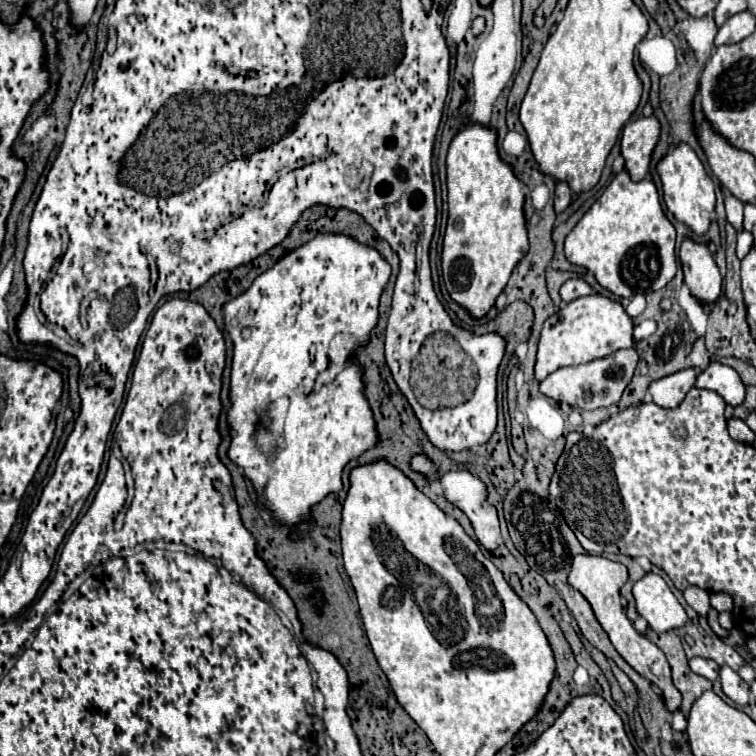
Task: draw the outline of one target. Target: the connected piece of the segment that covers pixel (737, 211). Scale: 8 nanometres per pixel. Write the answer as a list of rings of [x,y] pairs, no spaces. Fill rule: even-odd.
[[[726,194],[726,216],[728,216],[728,222],[734,226],[734,228],[742,228],[742,202],[732,196],[732,194]]]

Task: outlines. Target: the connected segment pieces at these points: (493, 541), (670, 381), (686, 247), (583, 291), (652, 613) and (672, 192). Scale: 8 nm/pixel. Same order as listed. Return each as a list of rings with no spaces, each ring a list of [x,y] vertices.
[[[414,456],[414,458],[412,458],[412,468],[414,468],[416,472],[426,474],[432,482],[434,482],[434,480],[440,480],[440,484],[444,486],[446,498],[448,498],[452,504],[456,504],[458,508],[462,508],[462,510],[468,514],[468,518],[470,518],[470,522],[472,522],[472,526],[474,526],[474,532],[476,532],[478,542],[480,542],[482,548],[494,550],[494,548],[500,544],[500,526],[498,526],[498,514],[496,514],[496,508],[490,506],[490,504],[486,502],[486,486],[484,486],[476,476],[472,476],[472,474],[466,472],[466,470],[462,470],[462,472],[446,472],[446,474],[438,474],[438,472],[434,470],[434,464],[432,464],[426,456]]]
[[[684,368],[676,374],[668,374],[648,386],[648,392],[652,394],[652,400],[662,406],[662,408],[676,408],[688,390],[696,382],[696,372],[694,368]]]
[[[684,238],[678,256],[682,260],[684,282],[692,296],[700,302],[714,302],[720,296],[722,276],[708,246],[694,242],[692,238]]]
[[[572,278],[572,280],[564,282],[560,288],[560,296],[564,302],[572,302],[572,300],[576,300],[580,296],[588,296],[588,294],[592,294],[592,288],[580,278]]]
[[[648,572],[644,578],[640,578],[634,584],[632,594],[638,614],[646,618],[648,626],[658,634],[680,628],[688,620],[684,608],[658,574]]]
[[[680,142],[666,152],[666,156],[658,162],[656,170],[662,180],[666,208],[674,214],[676,220],[690,226],[690,230],[694,234],[704,234],[710,226],[710,214],[714,212],[716,196],[714,196],[714,182],[706,174],[706,168],[700,162],[700,158],[696,156],[696,152],[688,144]]]

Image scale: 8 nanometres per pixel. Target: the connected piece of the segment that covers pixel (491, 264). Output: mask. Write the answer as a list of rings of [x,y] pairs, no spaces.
[[[470,124],[456,134],[448,150],[446,168],[448,226],[442,248],[444,286],[450,298],[478,320],[492,310],[514,266],[528,252],[522,214],[526,186],[514,176],[512,168],[500,160],[496,132],[480,124]]]

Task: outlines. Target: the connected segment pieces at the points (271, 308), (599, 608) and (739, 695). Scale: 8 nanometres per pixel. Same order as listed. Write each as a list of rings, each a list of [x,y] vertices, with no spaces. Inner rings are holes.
[[[320,234],[308,244],[292,250],[274,268],[260,274],[252,286],[230,300],[223,307],[224,326],[234,342],[232,358],[232,382],[230,400],[232,408],[228,412],[228,422],[232,428],[232,446],[228,456],[232,462],[244,468],[244,474],[254,482],[260,498],[272,498],[272,512],[282,524],[296,524],[308,518],[310,506],[318,504],[326,494],[338,492],[342,488],[342,468],[352,458],[360,456],[364,450],[376,444],[376,428],[368,400],[364,398],[362,366],[346,362],[346,368],[334,376],[332,382],[316,386],[320,374],[328,368],[328,346],[336,334],[356,334],[358,342],[368,342],[370,330],[378,322],[378,300],[389,281],[391,266],[370,246],[358,244],[344,234]],[[280,396],[290,398],[288,418],[284,424],[284,450],[270,468],[266,468],[266,456],[256,448],[258,418],[256,410],[266,400],[276,400]]]
[[[578,554],[572,560],[572,570],[568,574],[568,584],[572,588],[576,588],[592,606],[596,620],[600,622],[600,626],[606,630],[612,646],[616,648],[616,652],[646,680],[650,680],[658,690],[662,690],[666,700],[676,700],[678,706],[682,702],[678,690],[672,686],[672,678],[670,678],[670,666],[668,660],[664,656],[664,652],[650,642],[644,634],[638,634],[632,626],[632,622],[626,618],[624,612],[624,598],[620,596],[620,586],[628,580],[628,570],[624,564],[612,562],[604,556],[592,556],[592,554]]]
[[[720,666],[722,692],[736,704],[746,706],[750,700],[750,684],[744,682],[730,666]]]

